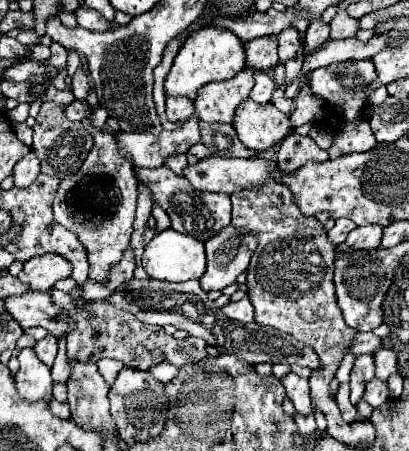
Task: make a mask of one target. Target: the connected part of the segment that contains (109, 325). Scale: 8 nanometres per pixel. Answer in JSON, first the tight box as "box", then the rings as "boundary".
{"box":[67,300,206,370],"boundary":[[[96,300],[94,304],[88,306],[90,312],[94,312],[94,318],[88,320],[88,312],[78,310],[72,306],[71,319],[74,325],[70,327],[67,336],[67,356],[81,362],[97,362],[101,358],[111,358],[122,360],[130,368],[138,370],[148,370],[154,364],[160,364],[168,360],[176,368],[182,368],[192,362],[204,360],[206,354],[206,342],[202,338],[186,338],[186,340],[176,340],[174,336],[168,336],[162,326],[150,326],[140,322],[134,314],[124,312],[116,306],[112,306],[106,300]]]}

